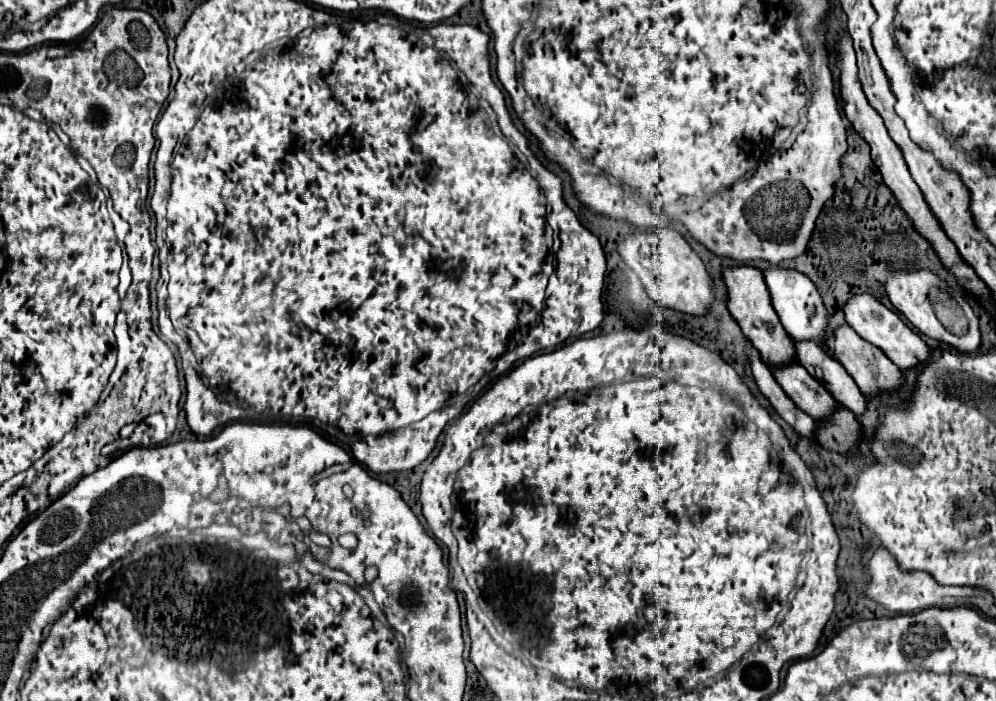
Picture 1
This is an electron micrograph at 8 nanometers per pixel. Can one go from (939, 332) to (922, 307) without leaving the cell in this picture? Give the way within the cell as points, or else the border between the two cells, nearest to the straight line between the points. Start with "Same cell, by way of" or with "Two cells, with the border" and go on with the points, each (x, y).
Same cell, by way of (931, 318)

